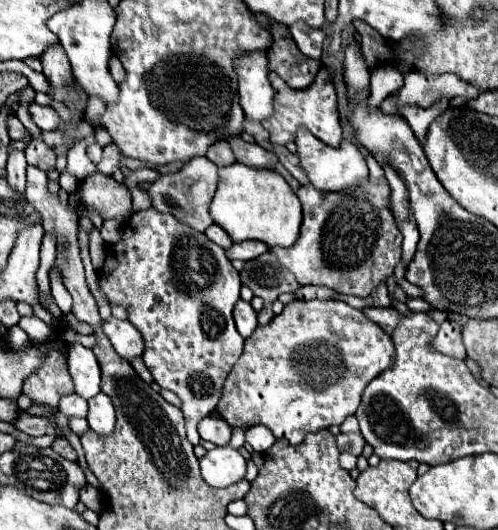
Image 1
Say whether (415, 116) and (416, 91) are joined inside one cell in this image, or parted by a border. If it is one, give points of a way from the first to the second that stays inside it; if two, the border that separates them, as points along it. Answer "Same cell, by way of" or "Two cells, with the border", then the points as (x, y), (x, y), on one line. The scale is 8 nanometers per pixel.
Two cells, with the border (400, 115), (400, 108), (403, 105), (419, 106), (423, 109), (428, 109), (444, 98), (451, 101)

